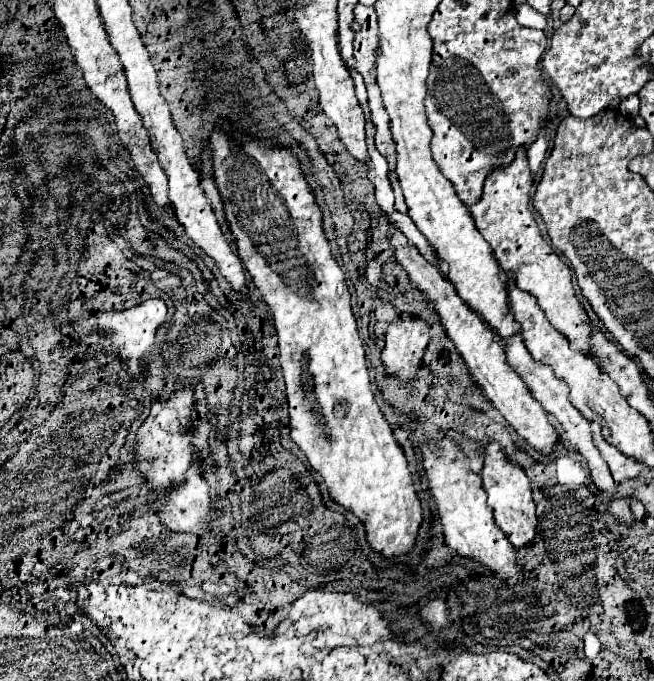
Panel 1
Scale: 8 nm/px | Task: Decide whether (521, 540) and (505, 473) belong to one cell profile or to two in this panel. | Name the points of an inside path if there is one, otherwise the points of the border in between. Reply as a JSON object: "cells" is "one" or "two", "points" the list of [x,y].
{"cells":"one","points":[[508,520]]}

